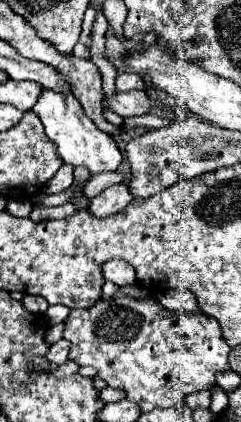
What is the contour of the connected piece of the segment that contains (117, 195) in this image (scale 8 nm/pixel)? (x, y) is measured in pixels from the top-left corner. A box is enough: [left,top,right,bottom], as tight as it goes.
[88,183,132,217]

